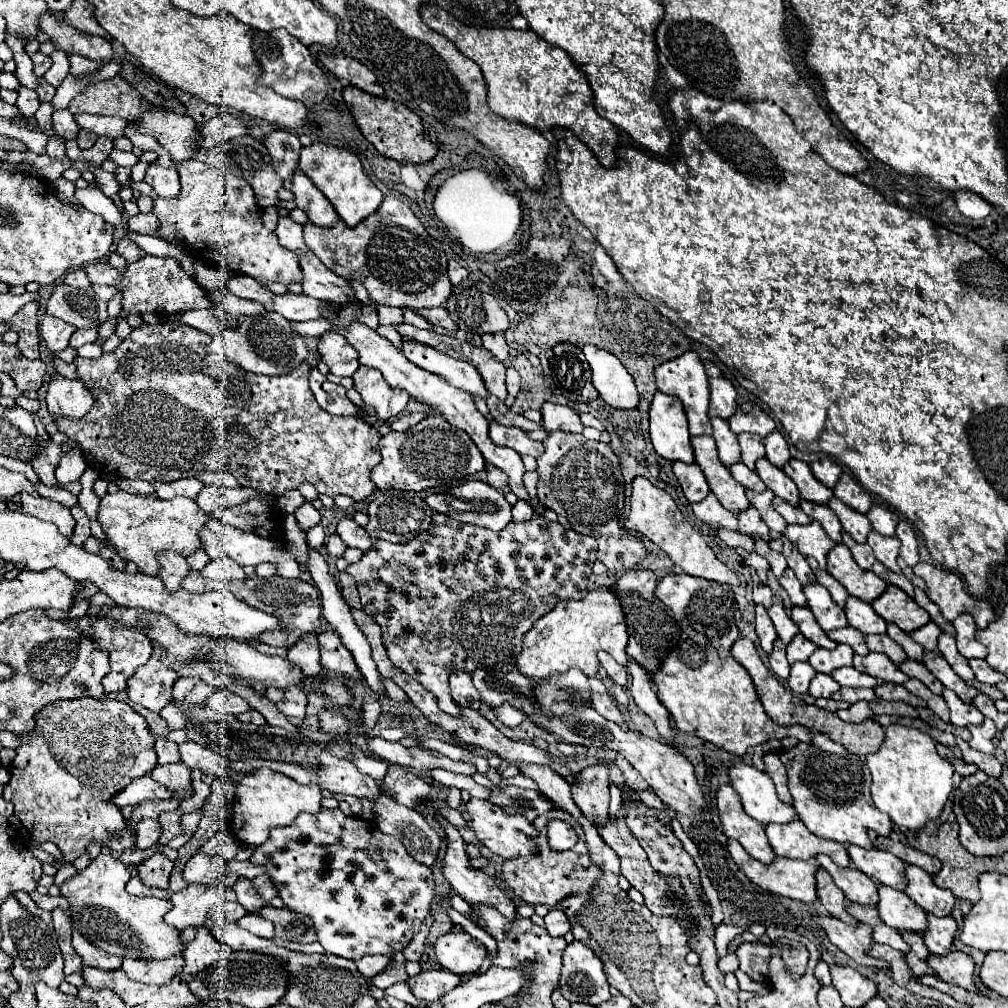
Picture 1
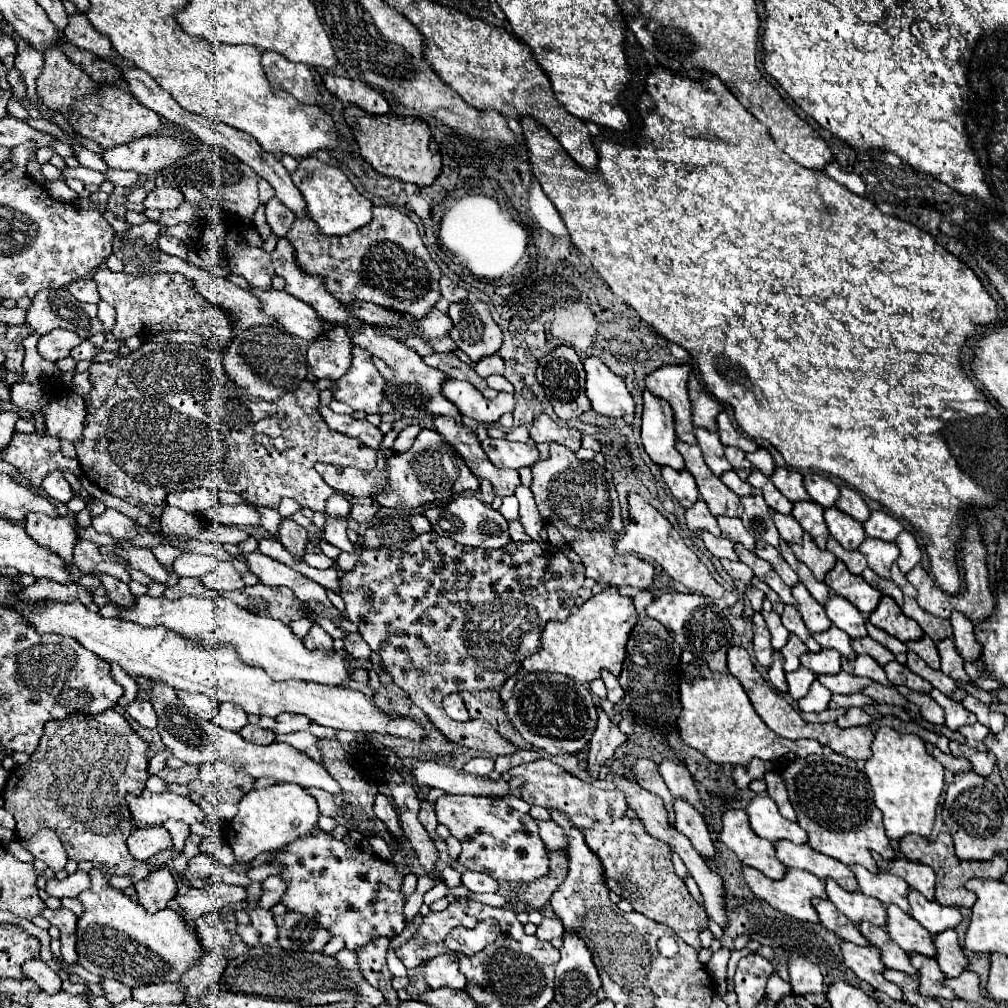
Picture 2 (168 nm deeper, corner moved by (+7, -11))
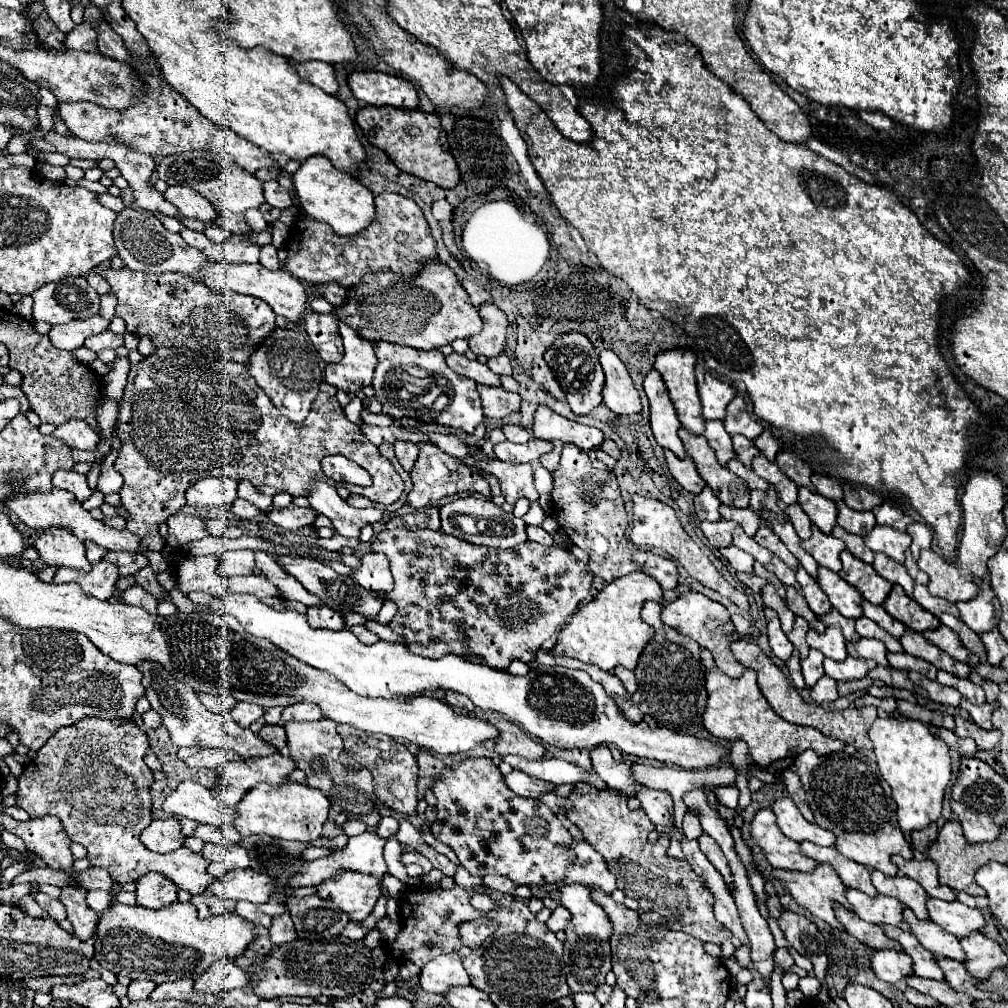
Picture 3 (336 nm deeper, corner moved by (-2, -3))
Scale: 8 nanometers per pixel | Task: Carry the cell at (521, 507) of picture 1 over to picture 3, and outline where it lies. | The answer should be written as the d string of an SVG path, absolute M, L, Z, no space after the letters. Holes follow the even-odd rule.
M528 526L528 540L532 540L532 542L540 542L540 544L544 544L544 546L552 546L554 544L554 540L552 540L552 536L544 530L544 528L536 528L536 526Z

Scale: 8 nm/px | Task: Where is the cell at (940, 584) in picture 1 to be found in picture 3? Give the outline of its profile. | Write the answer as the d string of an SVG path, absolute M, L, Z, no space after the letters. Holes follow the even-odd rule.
M972 470L970 478L964 486L964 494L960 498L964 510L964 552L960 552L956 562L948 562L938 558L934 550L922 550L918 558L920 570L930 576L928 590L932 596L944 598L948 602L972 600L978 594L978 586L972 582L974 578L986 578L986 562L1000 550L1006 538L1006 524L1002 518L1004 508L1004 486L1002 480L988 470Z

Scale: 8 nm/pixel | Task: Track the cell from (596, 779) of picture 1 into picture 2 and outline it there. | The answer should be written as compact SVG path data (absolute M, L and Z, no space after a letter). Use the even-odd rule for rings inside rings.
M603 710L597 712L599 720L593 738L589 742L589 758L587 758L587 774L591 780L599 778L601 764L605 764L613 756L613 752L627 740L627 736L615 724L611 724L611 720Z

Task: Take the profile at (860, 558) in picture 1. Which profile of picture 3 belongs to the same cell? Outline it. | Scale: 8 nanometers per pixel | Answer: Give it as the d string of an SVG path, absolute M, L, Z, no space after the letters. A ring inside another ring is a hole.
M834 526L832 534L834 534L836 538L840 538L840 540L844 540L844 542L846 542L846 548L848 548L854 556L858 556L860 560L864 560L864 562L870 562L870 564L872 564L872 560L874 560L874 552L866 548L866 544L864 544L862 536L850 534L850 532L846 532L846 530L844 530L844 528L840 528L840 526Z

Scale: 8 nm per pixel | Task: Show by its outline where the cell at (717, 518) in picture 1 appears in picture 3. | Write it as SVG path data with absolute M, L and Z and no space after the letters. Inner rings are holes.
M704 488L700 494L694 496L694 508L696 508L696 516L700 520L708 520L708 522L718 522L720 520L720 500L714 496L712 488Z

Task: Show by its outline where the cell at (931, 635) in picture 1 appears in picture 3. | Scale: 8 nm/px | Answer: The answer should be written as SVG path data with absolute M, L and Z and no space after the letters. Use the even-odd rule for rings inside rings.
M940 624L936 630L924 632L924 638L930 640L932 644L936 644L940 650L948 652L952 658L956 658L960 662L970 662L970 652L962 646L958 634L954 630L950 630L948 626Z

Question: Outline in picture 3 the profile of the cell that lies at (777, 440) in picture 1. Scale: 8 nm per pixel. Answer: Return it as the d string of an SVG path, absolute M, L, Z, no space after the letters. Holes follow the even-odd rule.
M764 430L756 440L754 444L760 448L760 452L768 458L768 460L774 460L778 450L782 448L782 440L778 440L770 430Z

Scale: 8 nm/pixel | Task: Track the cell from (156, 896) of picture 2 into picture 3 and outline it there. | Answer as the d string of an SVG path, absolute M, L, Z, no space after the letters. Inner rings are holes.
M158 872L144 874L136 884L136 904L150 910L168 908L178 900L176 884L170 884L168 878L160 876Z

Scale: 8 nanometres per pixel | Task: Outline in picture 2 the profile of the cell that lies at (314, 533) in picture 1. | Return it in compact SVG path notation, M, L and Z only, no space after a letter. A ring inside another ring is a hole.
M305 554L303 560L305 560L309 566L315 566L315 568L331 568L331 566L333 566L333 560L327 558L325 554Z

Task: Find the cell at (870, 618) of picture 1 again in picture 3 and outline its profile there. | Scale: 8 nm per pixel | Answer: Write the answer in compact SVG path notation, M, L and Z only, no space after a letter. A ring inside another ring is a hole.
M818 568L818 584L830 598L832 606L846 618L862 616L862 596L860 592L842 580L836 572L828 568Z

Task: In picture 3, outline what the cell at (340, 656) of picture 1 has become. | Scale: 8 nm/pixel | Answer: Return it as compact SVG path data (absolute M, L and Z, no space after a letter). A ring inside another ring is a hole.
M326 604L310 606L308 608L308 622L314 628L328 628L328 630L342 630L344 628L342 616L336 610L328 608Z

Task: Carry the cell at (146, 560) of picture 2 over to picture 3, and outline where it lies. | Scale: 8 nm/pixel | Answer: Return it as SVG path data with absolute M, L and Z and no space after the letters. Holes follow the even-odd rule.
M52 488L48 494L24 494L24 496L12 496L4 502L8 506L8 510L12 510L28 528L36 528L36 530L48 530L48 528L66 528L70 534L74 534L80 540L92 540L94 544L106 548L106 550L140 550L148 556L150 566L154 570L154 574L160 574L164 570L168 570L166 560L162 558L162 554L152 552L144 546L140 546L140 542L136 540L136 536L132 532L128 532L126 528L122 530L114 530L110 526L106 526L104 522L98 522L92 518L92 514L88 510L82 508L82 504L70 494L64 492L60 488Z

